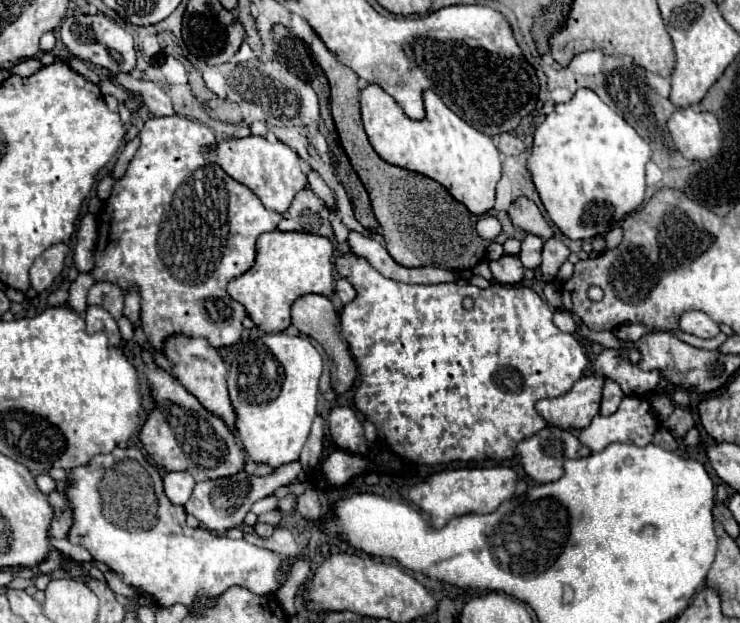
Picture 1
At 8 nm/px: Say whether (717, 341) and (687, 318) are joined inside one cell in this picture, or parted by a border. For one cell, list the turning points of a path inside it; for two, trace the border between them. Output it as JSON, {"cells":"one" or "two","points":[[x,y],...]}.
{"cells":"two","points":[[679,329],[681,331],[684,331],[685,333],[694,335],[701,339],[712,339],[721,332]]}

